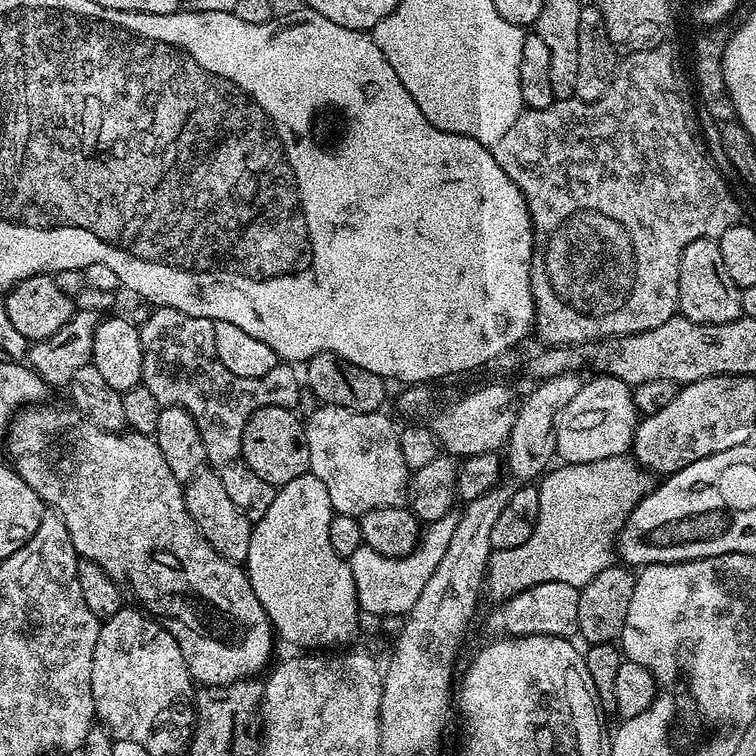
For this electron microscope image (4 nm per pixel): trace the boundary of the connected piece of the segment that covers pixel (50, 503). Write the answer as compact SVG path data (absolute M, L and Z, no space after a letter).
M41 402L35 406L25 407L12 417L6 441L9 456L7 459L10 461L11 467L15 468L16 473L26 482L26 486L30 486L30 490L34 490L34 494L38 494L41 502L49 509L54 510L55 515L60 516L66 522L66 530L70 530L70 542L74 542L77 557L102 566L102 570L106 570L106 574L110 574L110 578L114 578L114 582L120 589L129 597L132 595L137 600L135 603L147 615L160 621L160 625L172 635L174 642L178 642L178 650L182 650L182 658L186 662L188 673L197 685L219 688L239 680L259 677L261 675L259 672L263 673L269 667L268 659L272 656L272 638L274 639L272 623L268 620L266 610L262 608L262 602L255 597L245 569L239 563L236 565L235 559L214 551L208 539L201 534L200 527L194 522L194 518L190 518L190 510L186 510L181 481L176 480L174 474L170 474L170 466L166 466L166 458L162 458L162 450L158 450L155 439L131 430L107 432L98 426L82 422L82 417L75 408L71 406L59 408L58 405L52 403Z

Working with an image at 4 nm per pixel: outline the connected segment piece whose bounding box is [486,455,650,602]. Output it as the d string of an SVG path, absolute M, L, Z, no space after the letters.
M627 455L611 456L585 464L561 463L559 467L553 467L539 481L540 505L534 534L530 534L530 538L526 538L522 546L514 546L510 550L495 550L488 557L486 592L493 596L493 601L509 600L514 594L542 582L566 582L578 589L589 584L599 572L613 563L614 545L620 535L620 528L641 498L650 491L649 473Z

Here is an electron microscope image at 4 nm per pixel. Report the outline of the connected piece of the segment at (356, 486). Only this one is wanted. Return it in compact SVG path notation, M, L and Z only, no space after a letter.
M329 404L317 407L311 415L313 416L307 417L304 425L308 443L308 466L310 472L326 486L333 513L359 518L370 510L395 508L405 503L410 469L402 458L397 425L392 425L390 417L384 416L383 411L355 412Z

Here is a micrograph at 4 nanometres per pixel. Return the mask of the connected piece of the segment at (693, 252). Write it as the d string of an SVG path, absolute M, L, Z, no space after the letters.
M695 240L686 246L686 250L682 250L678 278L679 315L699 324L738 320L744 311L741 291L726 271L726 262L722 262L722 250L716 240Z

